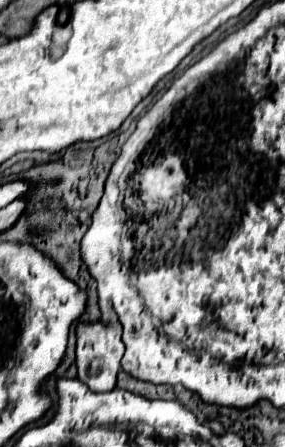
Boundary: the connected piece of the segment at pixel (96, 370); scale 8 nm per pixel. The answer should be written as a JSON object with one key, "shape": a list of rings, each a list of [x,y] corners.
{"shape":[[[117,318],[109,326],[95,322],[95,324],[77,324],[77,378],[89,386],[93,392],[109,392],[117,384],[117,374],[121,370],[121,356],[123,356],[123,342],[121,342],[121,326]]]}

